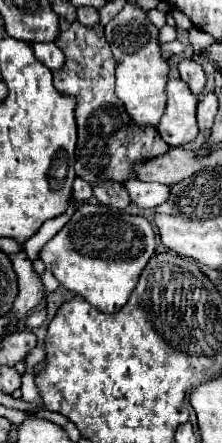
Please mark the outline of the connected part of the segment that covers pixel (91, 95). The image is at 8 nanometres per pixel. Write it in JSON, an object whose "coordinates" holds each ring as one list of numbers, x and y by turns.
{"coordinates":[[60,17,60,35,56,43,66,57,60,71,52,71,54,87,64,95,76,97,76,177,92,187,102,181,126,183,134,179,134,163,164,155,170,147,162,141,156,129,138,129,126,113,122,101,114,95,114,69,116,59,104,37,102,25,82,25,80,21,68,23]]}

